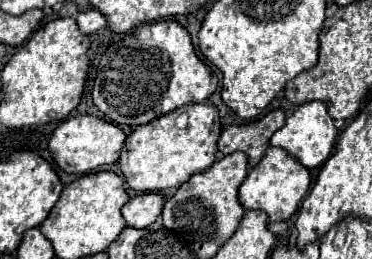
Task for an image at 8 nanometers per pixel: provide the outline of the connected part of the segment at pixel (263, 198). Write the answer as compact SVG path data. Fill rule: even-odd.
M268 147L262 161L256 167L252 167L248 171L246 179L242 181L242 185L238 189L238 199L240 199L240 205L244 209L266 211L270 221L286 221L298 211L298 207L300 207L302 199L306 197L308 189L310 189L308 169L298 165L298 161L292 159L284 149Z

